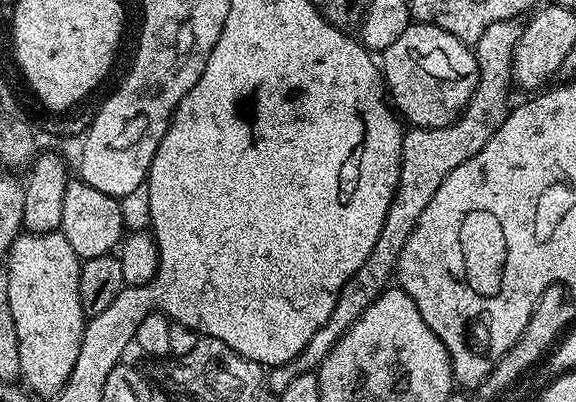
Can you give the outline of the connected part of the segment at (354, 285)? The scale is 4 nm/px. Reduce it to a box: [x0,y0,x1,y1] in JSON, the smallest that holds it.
[304,19,522,357]

